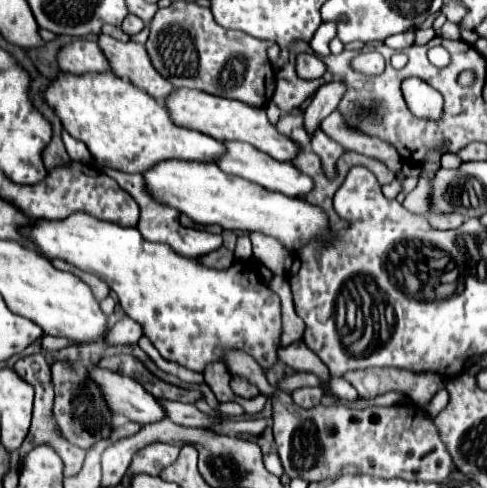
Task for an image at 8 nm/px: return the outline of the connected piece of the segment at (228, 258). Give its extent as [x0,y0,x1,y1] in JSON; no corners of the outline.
[200,246,234,268]

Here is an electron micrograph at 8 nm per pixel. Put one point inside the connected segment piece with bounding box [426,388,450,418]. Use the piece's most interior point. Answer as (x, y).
(441, 399)

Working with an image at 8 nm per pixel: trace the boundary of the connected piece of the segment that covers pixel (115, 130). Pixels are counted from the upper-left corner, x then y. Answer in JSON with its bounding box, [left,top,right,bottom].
[46,74,226,174]

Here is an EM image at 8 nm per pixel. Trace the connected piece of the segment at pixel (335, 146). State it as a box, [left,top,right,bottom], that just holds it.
[312,128,346,178]

